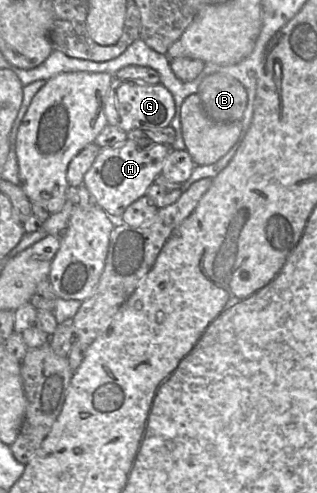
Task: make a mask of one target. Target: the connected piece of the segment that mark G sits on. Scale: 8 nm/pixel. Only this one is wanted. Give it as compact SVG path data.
M115 78L106 95L104 112L109 126L118 127L128 133L170 127L176 114L176 105L171 92L162 84L149 85L143 81Z

